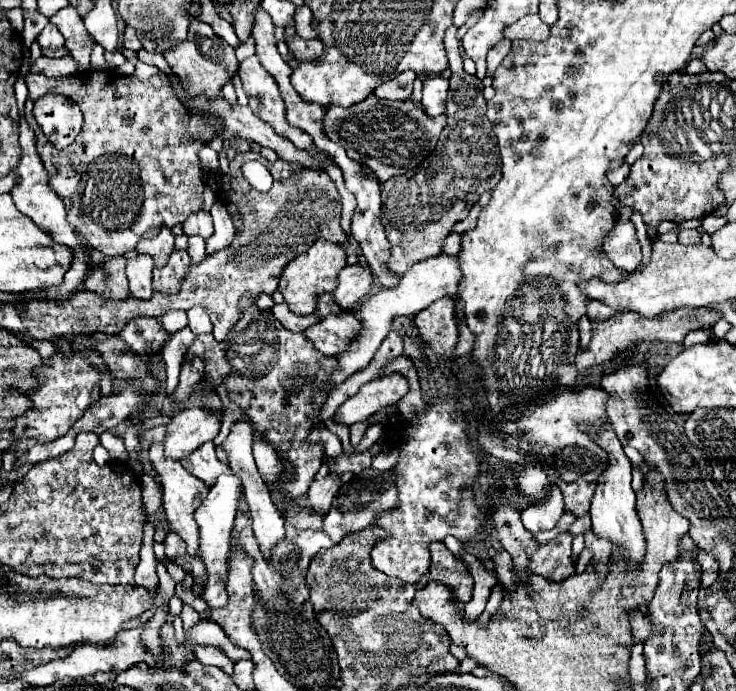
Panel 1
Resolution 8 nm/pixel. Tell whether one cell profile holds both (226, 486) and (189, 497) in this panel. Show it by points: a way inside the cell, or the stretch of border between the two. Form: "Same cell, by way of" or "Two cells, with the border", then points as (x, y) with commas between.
Two cells, with the border (199, 557), (199, 526), (197, 525), (195, 519), (195, 513), (197, 507), (200, 507), (200, 504), (206, 499), (206, 496), (208, 496), (210, 487)

